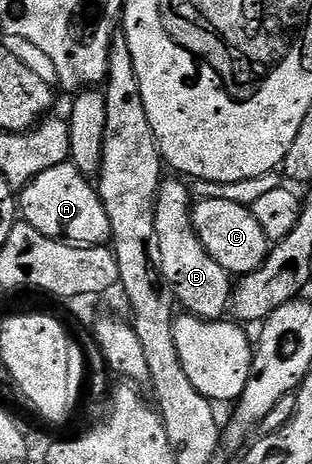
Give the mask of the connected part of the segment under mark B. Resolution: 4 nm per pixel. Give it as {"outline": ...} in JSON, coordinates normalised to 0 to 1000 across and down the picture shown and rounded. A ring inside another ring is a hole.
{"outline":[[[522,388],[500,429],[500,515],[510,575],[526,601],[551,619],[567,655],[599,677],[651,688],[712,688],[744,657],[744,597],[641,524],[622,496],[615,466],[615,407],[593,388]]]}

